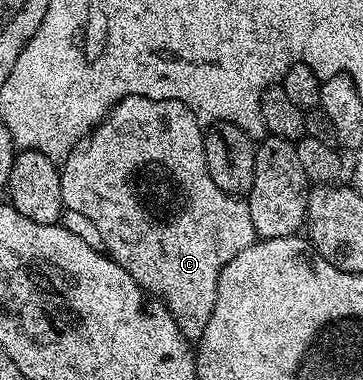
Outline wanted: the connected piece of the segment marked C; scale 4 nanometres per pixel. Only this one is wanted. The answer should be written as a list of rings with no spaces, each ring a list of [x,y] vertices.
[[[127,96],[103,117],[102,122],[91,129],[91,135],[86,140],[71,149],[70,154],[62,161],[59,173],[63,207],[78,210],[79,213],[85,214],[85,218],[95,223],[98,232],[101,233],[106,255],[118,262],[139,283],[148,297],[154,298],[169,310],[169,314],[177,322],[177,330],[181,330],[183,337],[192,342],[198,342],[201,334],[205,334],[205,326],[209,326],[213,306],[217,306],[217,282],[221,278],[221,270],[226,264],[233,262],[233,258],[237,258],[237,254],[241,254],[245,246],[255,243],[257,239],[253,230],[253,218],[249,218],[246,199],[230,196],[225,190],[221,190],[221,186],[217,186],[217,182],[213,182],[213,178],[209,178],[209,166],[205,166],[204,131],[200,117],[194,116],[189,106],[185,106],[180,100],[154,100],[148,96]]]

